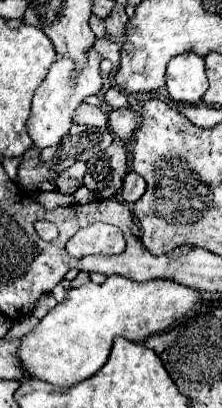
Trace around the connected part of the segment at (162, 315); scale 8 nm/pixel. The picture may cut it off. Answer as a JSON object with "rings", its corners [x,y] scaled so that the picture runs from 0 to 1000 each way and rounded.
{"rings":[[[491,676],[464,696],[392,691],[356,706],[311,706],[293,711],[293,735],[230,755],[176,794],[113,819],[95,833],[95,858],[86,858],[86,882],[104,892],[104,912],[122,912],[131,926],[167,926],[194,936],[221,936],[239,946],[293,951],[293,946],[338,946],[347,936],[374,936],[383,926],[419,922],[455,897],[482,887],[509,828],[554,824],[599,838],[653,838],[680,819],[743,814],[788,784],[824,779],[878,745],[887,745],[887,711],[815,701],[770,686],[671,686],[671,691],[608,691],[590,681],[554,676]]]}

